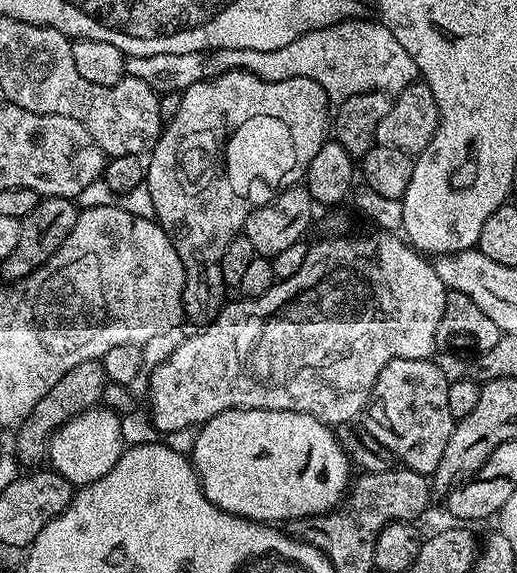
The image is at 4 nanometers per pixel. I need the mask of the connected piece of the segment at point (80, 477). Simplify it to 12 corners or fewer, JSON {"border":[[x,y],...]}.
{"border":[[98,405],[49,439],[52,470],[75,487],[109,473],[121,416]]}

